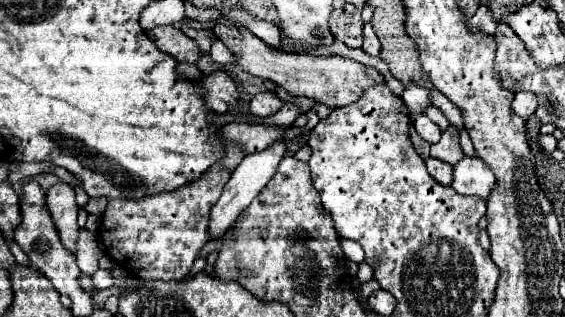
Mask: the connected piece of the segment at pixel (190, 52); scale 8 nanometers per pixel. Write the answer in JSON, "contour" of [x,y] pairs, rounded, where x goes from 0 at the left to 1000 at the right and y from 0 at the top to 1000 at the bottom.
{"contour":[[[276,82],[258,101],[265,126],[287,158],[308,177],[315,196],[347,196],[350,145],[322,95],[308,82]]]}

